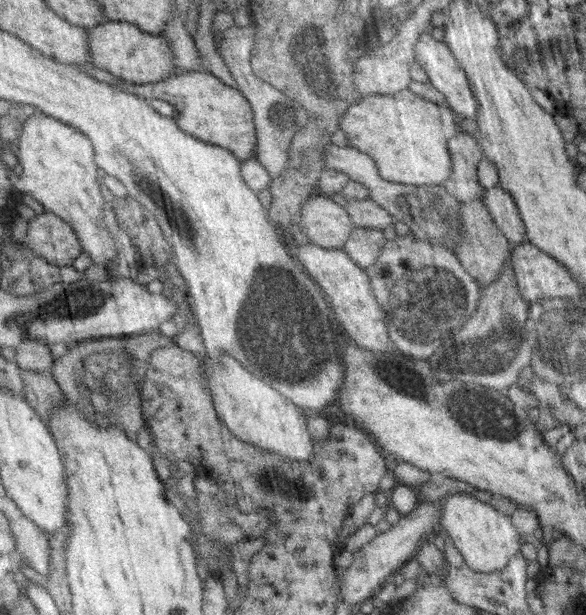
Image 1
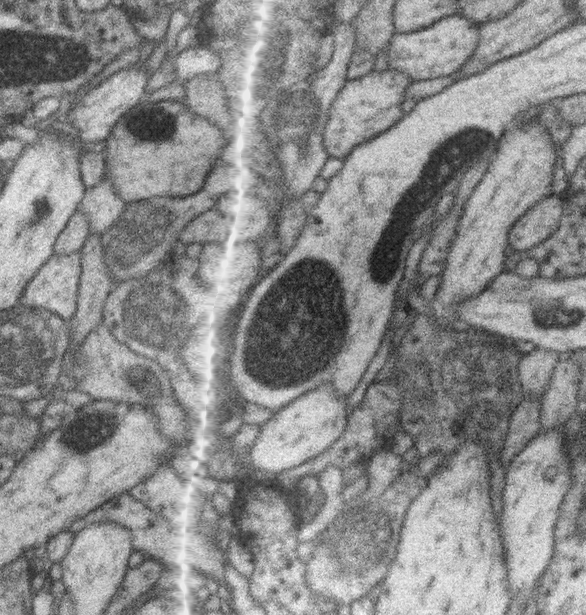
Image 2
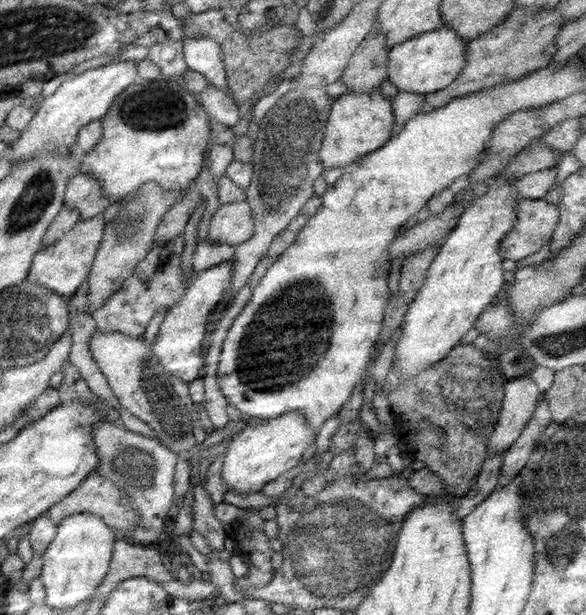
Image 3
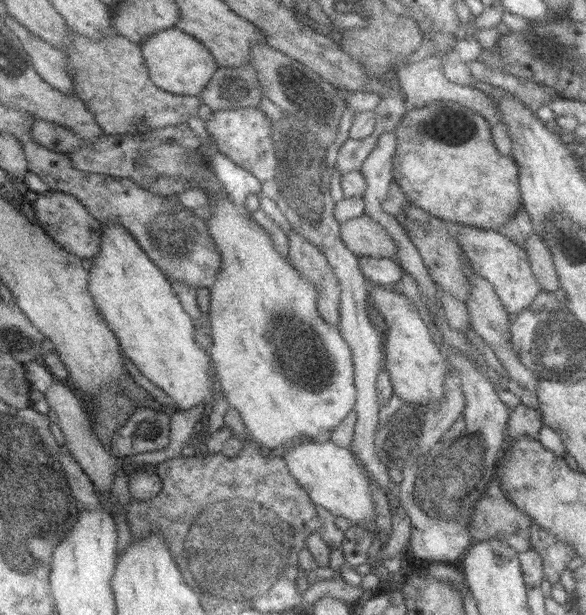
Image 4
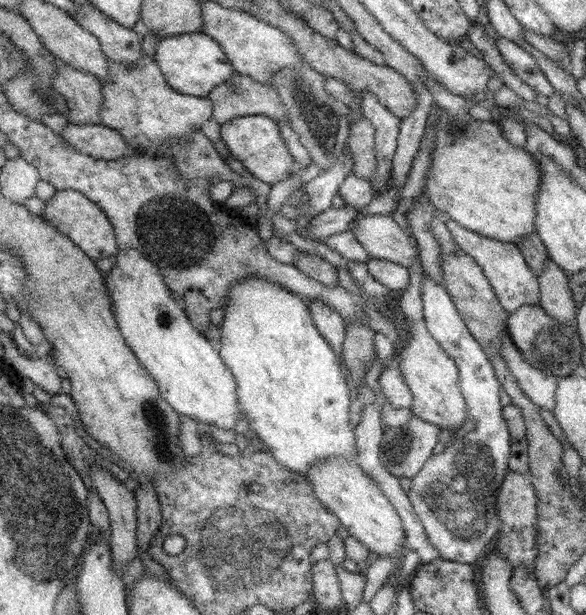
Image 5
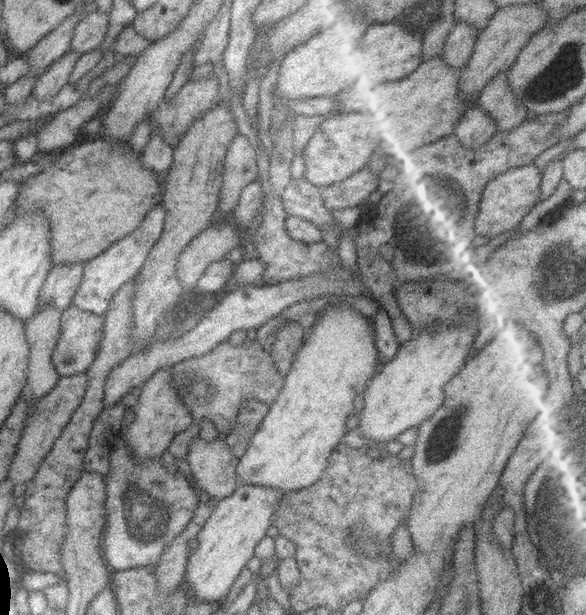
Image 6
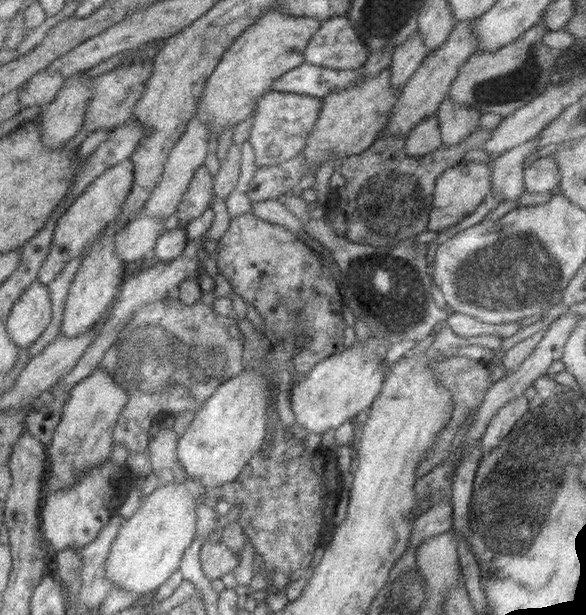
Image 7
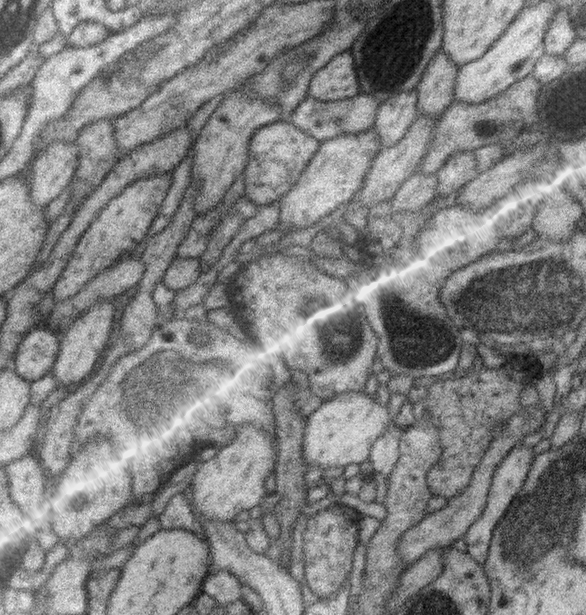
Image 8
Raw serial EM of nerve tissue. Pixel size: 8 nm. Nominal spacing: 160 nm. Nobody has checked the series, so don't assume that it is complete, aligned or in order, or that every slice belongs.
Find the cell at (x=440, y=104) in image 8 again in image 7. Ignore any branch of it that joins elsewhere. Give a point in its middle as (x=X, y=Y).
(x=435, y=21)

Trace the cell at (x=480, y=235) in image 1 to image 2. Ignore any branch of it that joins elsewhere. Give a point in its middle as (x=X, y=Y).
(x=95, y=283)

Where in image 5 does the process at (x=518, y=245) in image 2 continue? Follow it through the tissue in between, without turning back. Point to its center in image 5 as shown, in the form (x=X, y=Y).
(x=69, y=211)

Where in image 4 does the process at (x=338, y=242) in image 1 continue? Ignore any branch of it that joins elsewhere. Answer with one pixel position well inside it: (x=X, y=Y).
(x=365, y=237)

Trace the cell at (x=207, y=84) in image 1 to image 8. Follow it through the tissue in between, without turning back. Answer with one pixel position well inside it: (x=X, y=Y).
(x=279, y=151)

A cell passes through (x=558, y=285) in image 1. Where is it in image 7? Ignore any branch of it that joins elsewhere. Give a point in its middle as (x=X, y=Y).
(x=98, y=205)

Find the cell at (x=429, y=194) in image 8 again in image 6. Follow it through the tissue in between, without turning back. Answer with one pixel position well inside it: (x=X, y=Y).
(x=477, y=128)

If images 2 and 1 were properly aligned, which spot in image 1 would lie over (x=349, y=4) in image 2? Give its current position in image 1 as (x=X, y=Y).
(x=237, y=13)

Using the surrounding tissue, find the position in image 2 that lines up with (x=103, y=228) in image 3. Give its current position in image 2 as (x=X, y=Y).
(x=103, y=251)

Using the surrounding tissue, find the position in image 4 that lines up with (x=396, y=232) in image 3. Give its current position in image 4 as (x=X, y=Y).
(x=188, y=233)

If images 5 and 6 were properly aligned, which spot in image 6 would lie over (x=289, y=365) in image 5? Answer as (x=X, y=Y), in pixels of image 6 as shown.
(x=324, y=363)

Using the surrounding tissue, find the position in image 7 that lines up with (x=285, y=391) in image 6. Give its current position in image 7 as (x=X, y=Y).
(x=237, y=365)

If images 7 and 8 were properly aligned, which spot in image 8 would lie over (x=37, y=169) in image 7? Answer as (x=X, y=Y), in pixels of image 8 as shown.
(x=49, y=200)

